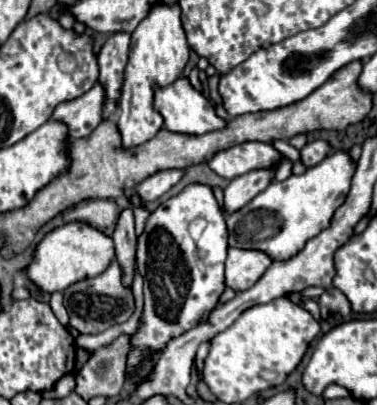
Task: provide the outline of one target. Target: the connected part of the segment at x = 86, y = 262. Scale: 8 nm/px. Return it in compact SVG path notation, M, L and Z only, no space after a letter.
M65 223L53 231L49 231L35 247L31 263L23 269L23 275L33 281L45 293L65 291L73 283L95 277L107 269L111 259L115 257L113 239L105 233L85 225L85 223Z

